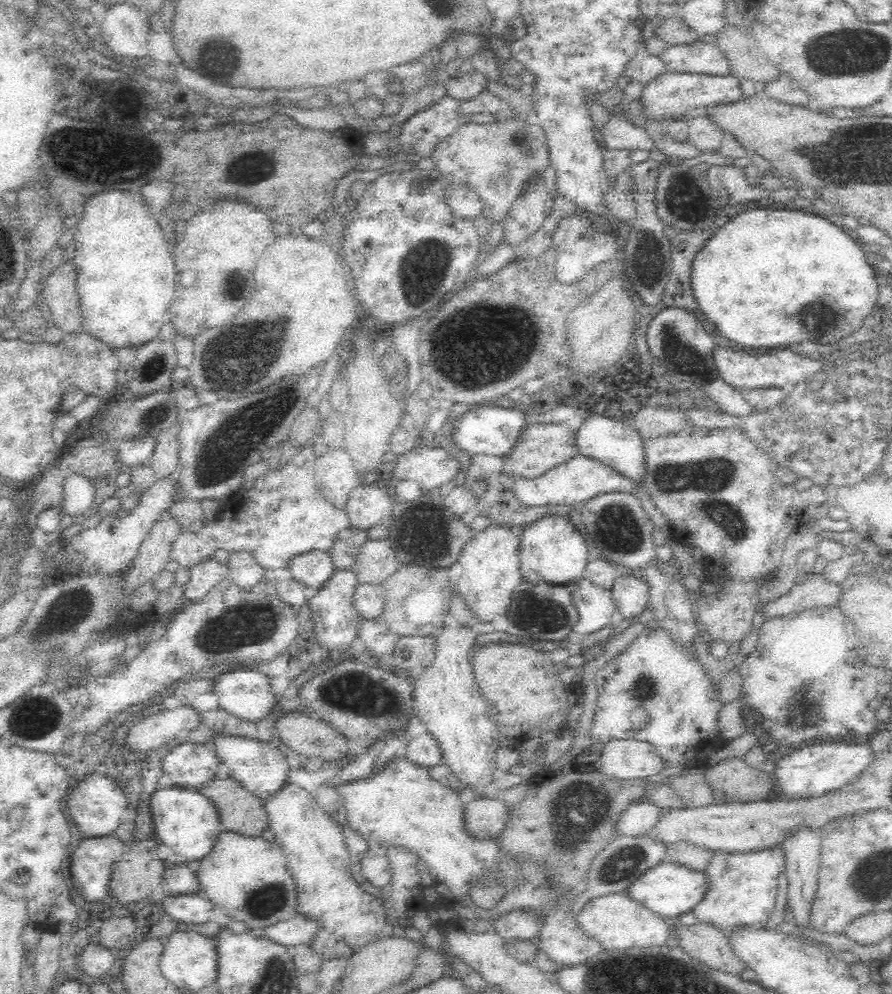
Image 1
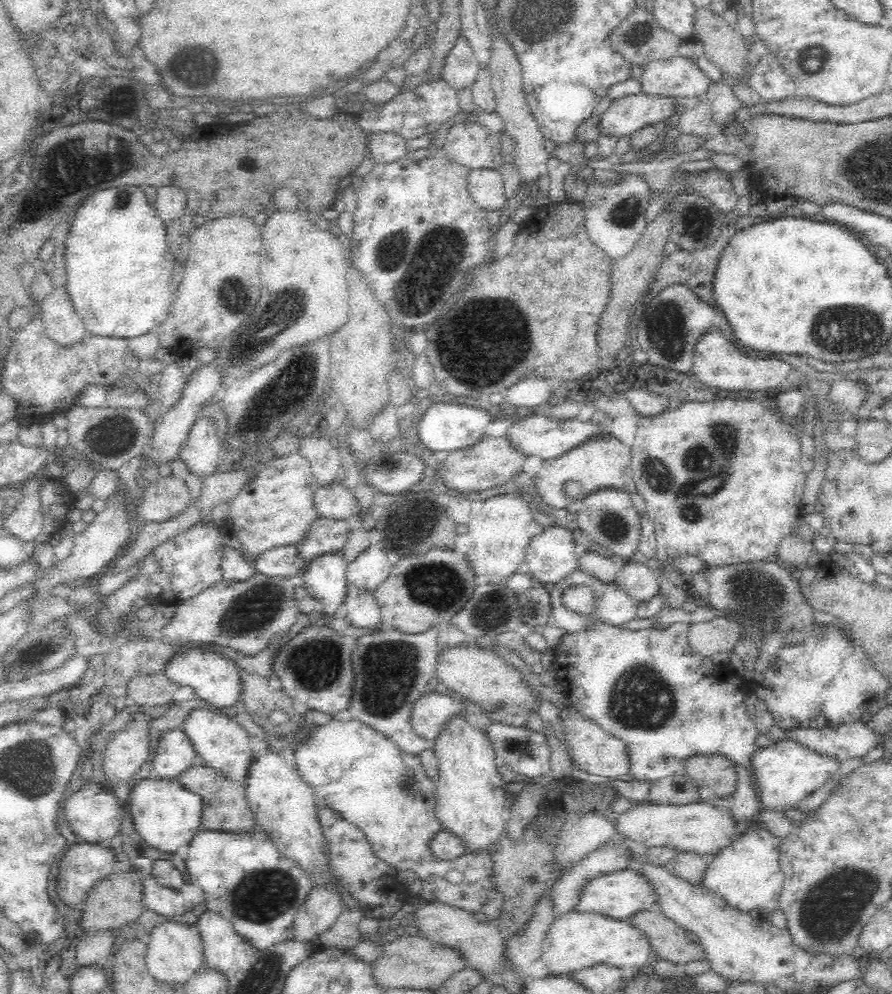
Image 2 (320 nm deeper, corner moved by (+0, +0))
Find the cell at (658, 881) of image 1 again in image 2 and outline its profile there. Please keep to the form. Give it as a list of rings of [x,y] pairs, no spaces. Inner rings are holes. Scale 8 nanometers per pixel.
[[[633,866],[598,878],[594,877],[588,881],[586,888],[582,891],[578,911],[593,910],[624,920],[642,911],[647,911],[648,908],[656,906],[659,902],[658,889],[653,880],[644,875],[644,872],[641,872],[638,867]]]

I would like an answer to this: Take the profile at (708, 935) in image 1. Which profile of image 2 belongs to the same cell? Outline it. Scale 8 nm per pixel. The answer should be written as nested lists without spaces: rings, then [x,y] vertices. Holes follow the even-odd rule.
[[[642,911],[628,920],[648,933],[657,957],[667,958],[681,967],[695,960],[708,960],[708,953],[698,941],[690,940],[687,929],[670,920],[663,912]]]

